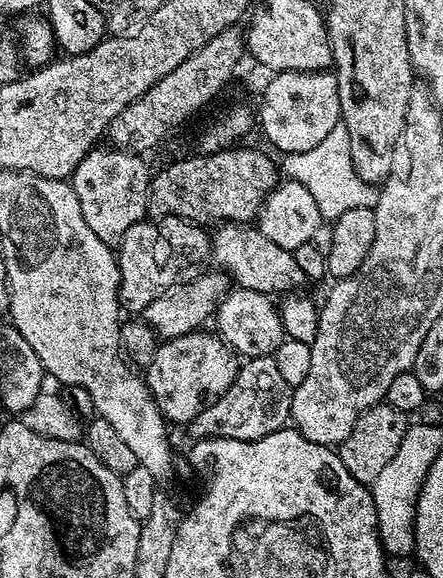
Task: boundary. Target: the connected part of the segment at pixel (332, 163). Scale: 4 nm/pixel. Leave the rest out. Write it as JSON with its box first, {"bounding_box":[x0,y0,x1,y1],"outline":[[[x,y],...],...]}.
{"bounding_box":[283,124,378,219],"outline":[[[340,124],[327,134],[327,139],[323,139],[319,147],[311,147],[306,153],[288,154],[284,158],[285,165],[283,161],[283,173],[286,178],[303,183],[303,187],[311,191],[322,218],[335,219],[343,215],[343,211],[351,211],[351,207],[373,207],[377,203],[378,190],[370,182],[359,179],[350,155],[349,132],[345,125]]]}

